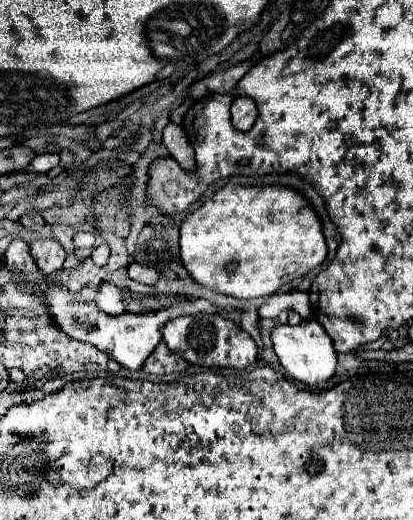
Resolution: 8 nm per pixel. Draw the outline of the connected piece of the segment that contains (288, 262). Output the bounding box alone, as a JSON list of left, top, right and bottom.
[181,185,327,299]

